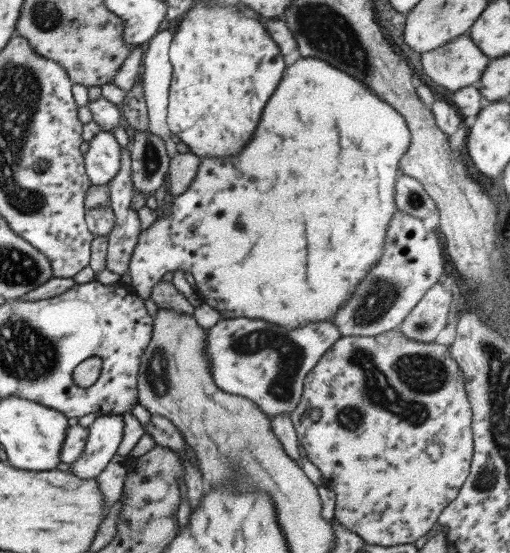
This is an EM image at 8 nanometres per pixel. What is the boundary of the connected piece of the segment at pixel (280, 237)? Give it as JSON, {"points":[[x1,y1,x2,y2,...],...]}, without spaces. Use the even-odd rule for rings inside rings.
{"points":[[300,57,284,69,278,89,274,89,265,105,258,127,244,149,230,158,199,157,197,174,186,191,173,198,164,215,157,217,146,230,139,233,123,278,127,279,127,284,142,301,149,297,152,286,166,271,180,270,192,275,202,302,217,311,222,320,245,317,249,320,264,320,288,329,301,328,306,322,330,322,334,312,351,296,356,284,361,283,366,272,379,260,386,226,392,212,396,210,393,195,394,182,401,173,397,172,398,162,406,153,410,139,404,118,366,85,356,81,356,78,342,73,341,69,330,67,326,61,312,57]]}

